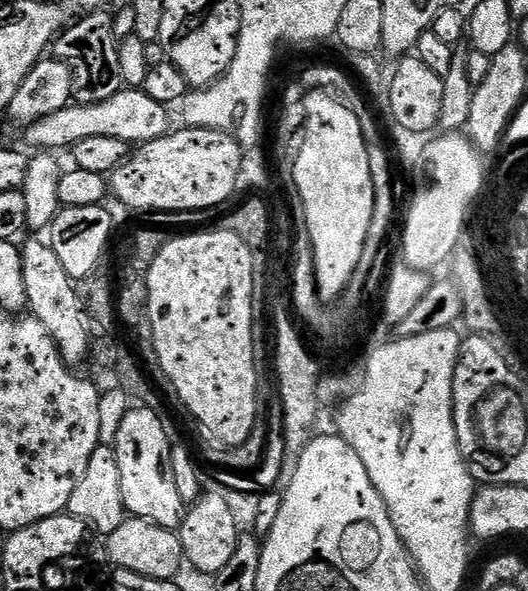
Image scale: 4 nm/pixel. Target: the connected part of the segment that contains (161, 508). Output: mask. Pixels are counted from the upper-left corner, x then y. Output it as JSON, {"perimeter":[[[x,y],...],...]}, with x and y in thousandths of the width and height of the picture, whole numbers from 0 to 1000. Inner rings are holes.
{"perimeter":[[[248,689],[235,714],[227,714],[227,728],[212,756],[220,782],[227,782],[227,829],[235,836],[241,868],[295,890],[343,895],[348,854],[341,829],[333,829],[333,809],[326,802],[326,743],[314,733],[305,707],[284,690]]]}

